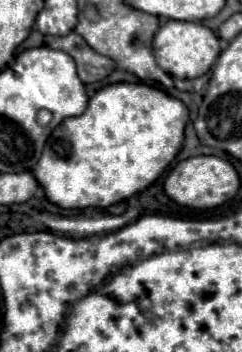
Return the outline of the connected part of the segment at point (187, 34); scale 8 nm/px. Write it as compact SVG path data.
M169 20L165 22L159 32L153 38L153 52L159 68L167 72L173 78L199 78L211 70L215 64L221 48L219 48L219 38L215 36L213 30L203 26L201 22L179 22L179 20Z

